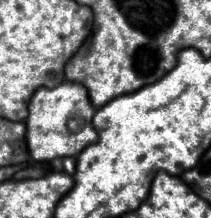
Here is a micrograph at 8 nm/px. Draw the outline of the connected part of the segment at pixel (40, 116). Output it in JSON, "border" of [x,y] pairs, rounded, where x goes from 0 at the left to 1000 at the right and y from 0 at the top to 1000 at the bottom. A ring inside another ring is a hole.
{"border":[[[294,376],[256,404],[190,404],[161,422],[142,477],[133,477],[142,532],[123,550],[123,651],[142,716],[180,743],[303,725],[303,716],[360,716],[379,706],[436,642],[455,642],[455,596],[436,587],[436,514],[455,514],[445,477],[427,468],[417,413],[379,376]],[[370,541],[398,569],[370,587],[370,606],[322,596],[322,550]]]}

